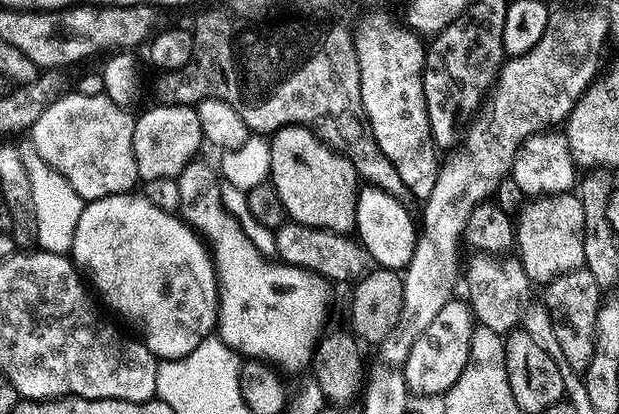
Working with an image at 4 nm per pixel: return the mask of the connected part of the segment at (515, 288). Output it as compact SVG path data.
M477 252L463 270L463 282L467 284L467 300L474 319L485 328L502 334L511 332L520 323L523 301L528 299L527 290L531 282L523 270L519 256L509 254L502 257L502 262L490 253Z

